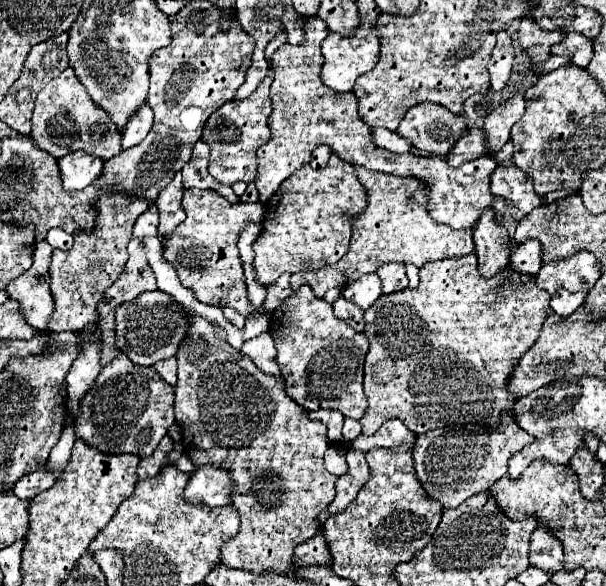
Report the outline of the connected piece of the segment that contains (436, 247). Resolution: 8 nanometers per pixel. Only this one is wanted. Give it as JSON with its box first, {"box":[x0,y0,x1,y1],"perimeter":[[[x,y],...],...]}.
{"box":[290,167,474,297],"perimeter":[[[356,167],[356,175],[368,191],[368,207],[352,227],[348,253],[338,263],[294,273],[290,279],[292,289],[298,289],[300,285],[310,285],[316,297],[324,297],[328,289],[346,287],[350,281],[362,277],[364,273],[374,273],[382,263],[396,261],[396,263],[412,263],[416,267],[422,267],[428,261],[468,255],[474,251],[472,229],[454,231],[450,227],[438,225],[428,215],[430,187],[420,179],[396,177],[390,173],[370,171],[366,167]]]}

